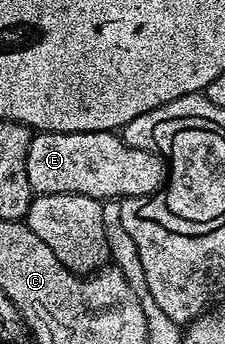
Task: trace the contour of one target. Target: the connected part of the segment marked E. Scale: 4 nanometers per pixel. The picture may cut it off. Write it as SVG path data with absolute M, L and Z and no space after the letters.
M114 131L33 134L26 153L26 177L36 195L74 193L101 201L155 195L166 182L166 164L154 151L134 149Z

